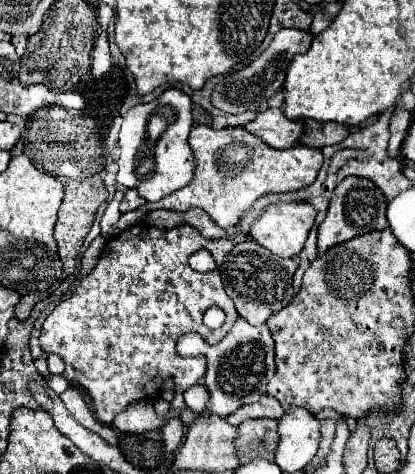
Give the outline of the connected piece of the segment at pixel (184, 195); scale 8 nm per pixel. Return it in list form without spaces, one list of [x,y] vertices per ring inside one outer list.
[[[196,125],[190,133],[190,147],[196,159],[196,173],[190,185],[182,187],[180,191],[174,191],[172,195],[166,195],[158,203],[146,203],[134,213],[124,213],[116,225],[116,233],[140,221],[142,213],[150,213],[154,209],[188,211],[190,207],[204,209],[218,227],[228,229],[230,225],[238,225],[240,217],[248,209],[252,209],[256,199],[270,193],[288,193],[312,185],[322,165],[320,149],[298,145],[292,149],[278,151],[262,143],[262,139],[258,139],[250,131],[246,131],[246,127],[214,129],[210,125]]]

